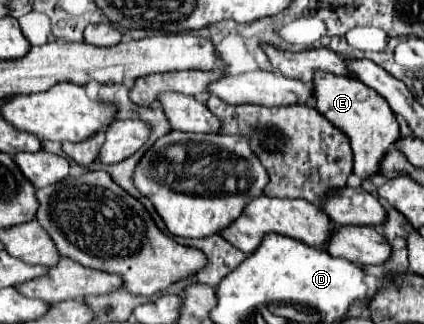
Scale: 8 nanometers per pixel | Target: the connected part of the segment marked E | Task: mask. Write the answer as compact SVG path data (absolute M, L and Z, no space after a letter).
M316 73L314 91L316 109L350 137L354 151L354 175L358 175L362 181L376 177L376 173L380 173L380 161L384 159L386 151L400 139L400 129L388 103L384 103L384 99L370 91L370 87L366 87L362 81L344 79L338 75Z

